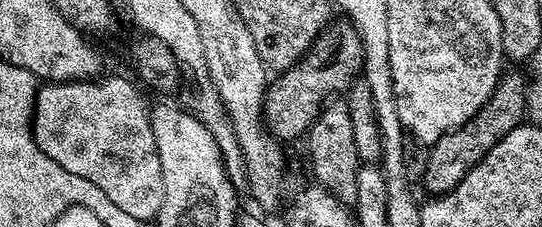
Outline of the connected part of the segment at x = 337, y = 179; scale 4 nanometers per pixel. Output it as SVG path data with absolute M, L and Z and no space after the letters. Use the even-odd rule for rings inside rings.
M333 98L321 108L318 118L308 128L308 160L312 163L311 179L325 188L345 206L355 205L358 194L358 170L362 163L354 146L350 110L343 99Z

